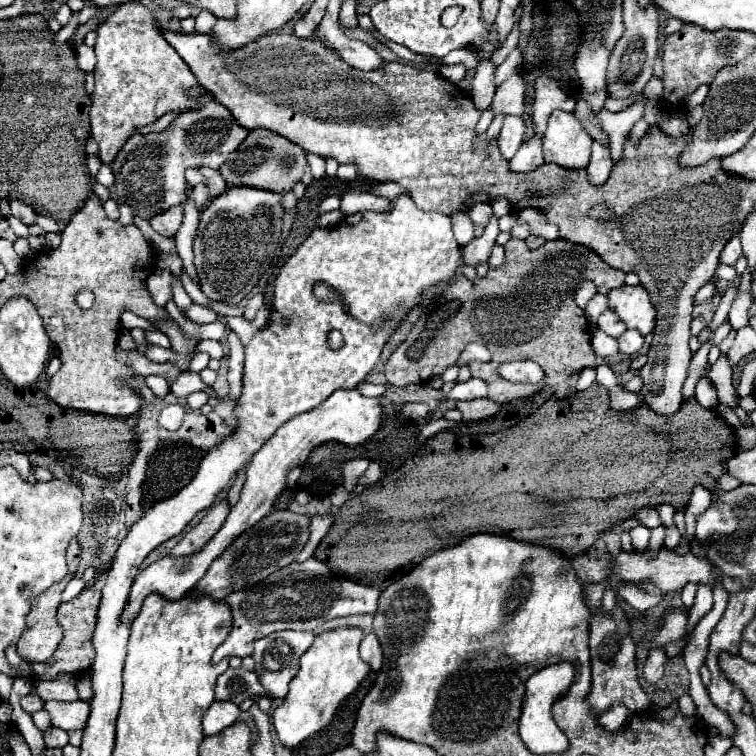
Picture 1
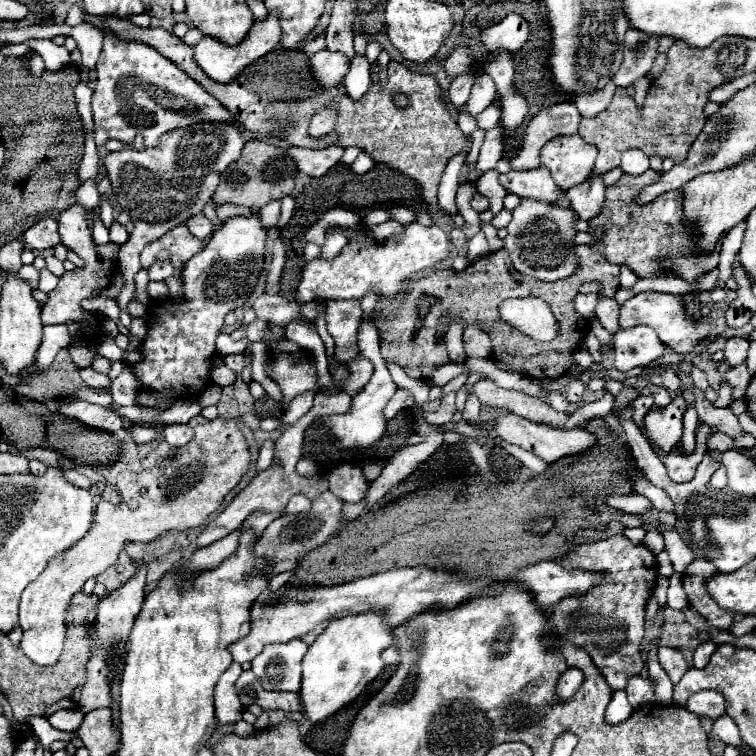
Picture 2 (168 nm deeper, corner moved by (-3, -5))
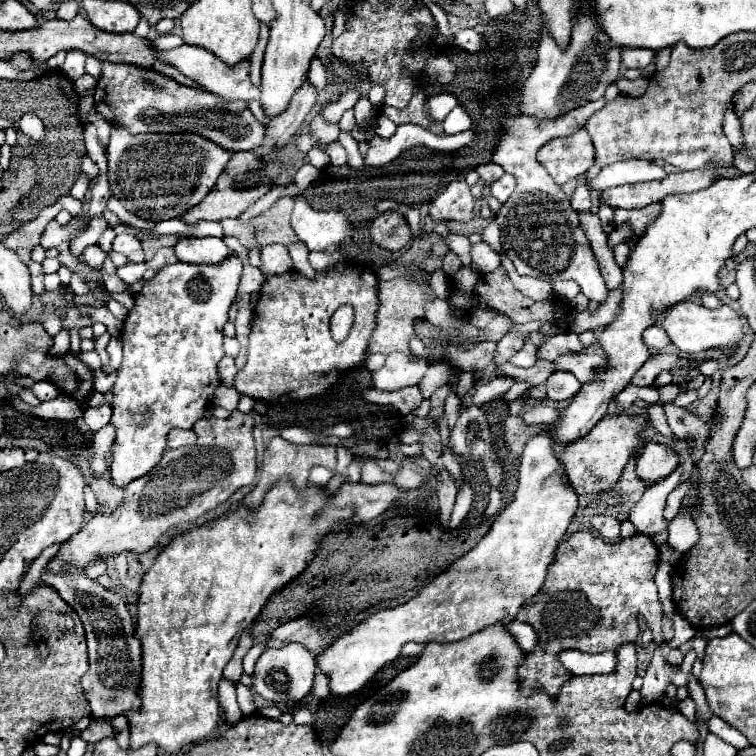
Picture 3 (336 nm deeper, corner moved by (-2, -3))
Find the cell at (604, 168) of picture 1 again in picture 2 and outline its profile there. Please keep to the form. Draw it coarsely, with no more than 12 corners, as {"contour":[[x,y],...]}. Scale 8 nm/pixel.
{"contour":[[604,180],[588,182],[566,192],[572,210],[590,220],[604,204]]}

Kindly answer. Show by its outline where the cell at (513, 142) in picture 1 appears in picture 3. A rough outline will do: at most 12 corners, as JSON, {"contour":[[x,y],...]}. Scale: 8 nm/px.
{"contour":[[479,164],[479,176],[485,178],[485,184],[499,180],[503,176],[503,168],[497,164],[485,164],[487,170],[481,172]]}

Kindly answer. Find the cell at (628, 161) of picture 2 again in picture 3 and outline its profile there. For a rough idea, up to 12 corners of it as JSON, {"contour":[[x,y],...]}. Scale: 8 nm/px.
{"contour":[[629,160],[607,166],[589,190],[661,180],[667,172],[655,162]]}

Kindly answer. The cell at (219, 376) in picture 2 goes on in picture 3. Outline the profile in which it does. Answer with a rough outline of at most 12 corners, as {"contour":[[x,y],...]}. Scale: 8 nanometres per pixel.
{"contour":[[231,356],[219,362],[219,378],[225,386],[233,386],[237,368]]}

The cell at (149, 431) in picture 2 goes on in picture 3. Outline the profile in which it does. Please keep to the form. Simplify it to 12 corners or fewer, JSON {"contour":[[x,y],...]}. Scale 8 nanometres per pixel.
{"contour":[[243,264],[135,294],[111,424],[117,488],[205,418]]}

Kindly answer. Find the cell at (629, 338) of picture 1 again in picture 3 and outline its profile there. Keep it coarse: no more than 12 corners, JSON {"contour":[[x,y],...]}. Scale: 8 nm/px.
{"contour":[[651,326],[643,340],[653,354],[661,354],[671,344],[663,328]]}

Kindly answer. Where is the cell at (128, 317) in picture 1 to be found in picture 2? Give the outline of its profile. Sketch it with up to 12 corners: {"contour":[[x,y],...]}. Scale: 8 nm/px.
{"contour":[[204,122],[124,148],[104,168],[134,222],[120,246],[134,296],[148,242],[202,212],[240,158],[236,124]]}

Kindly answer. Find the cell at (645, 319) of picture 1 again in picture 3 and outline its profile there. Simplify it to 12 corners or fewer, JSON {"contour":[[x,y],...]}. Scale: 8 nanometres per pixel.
{"contour":[[685,300],[657,322],[685,354],[719,348],[729,358],[743,322]]}

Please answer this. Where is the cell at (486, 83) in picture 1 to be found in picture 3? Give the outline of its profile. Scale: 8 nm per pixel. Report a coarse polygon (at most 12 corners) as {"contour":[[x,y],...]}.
{"contour":[[465,172],[429,206],[435,220],[469,222],[475,198]]}

